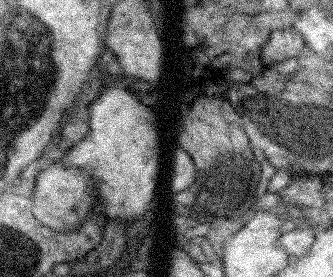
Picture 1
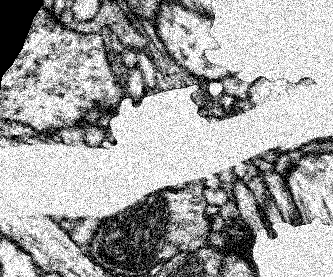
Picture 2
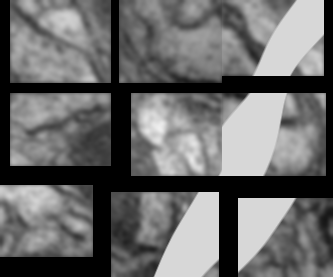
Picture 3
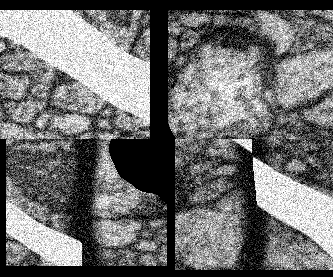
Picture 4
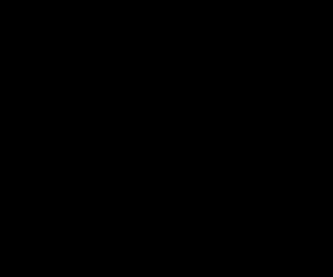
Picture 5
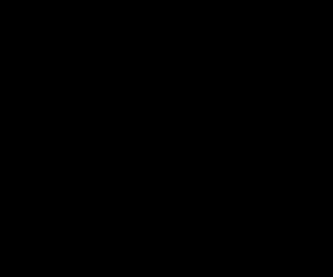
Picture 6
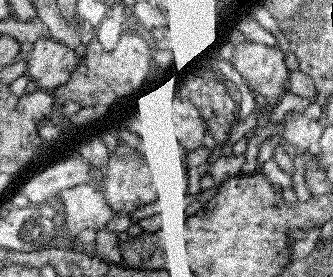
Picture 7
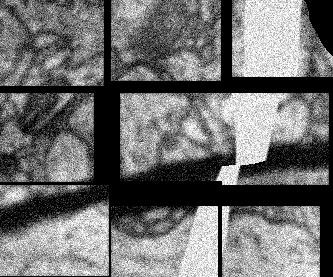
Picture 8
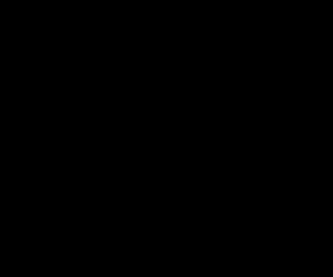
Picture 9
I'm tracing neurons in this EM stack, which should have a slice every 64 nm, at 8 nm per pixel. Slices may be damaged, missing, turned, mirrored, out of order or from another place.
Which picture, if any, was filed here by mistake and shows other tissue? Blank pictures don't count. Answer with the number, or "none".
7

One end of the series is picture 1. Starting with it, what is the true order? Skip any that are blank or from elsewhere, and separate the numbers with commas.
1, 2, 3, 4, 8

